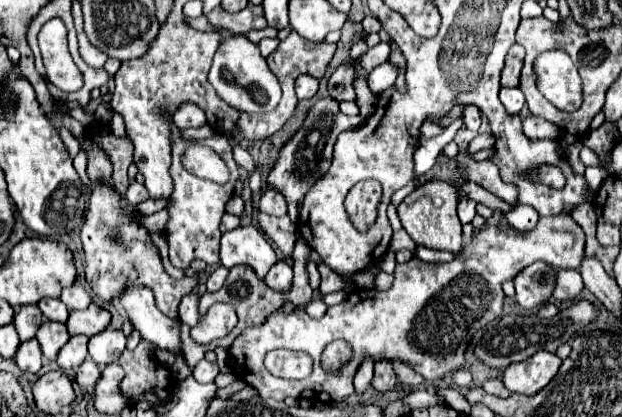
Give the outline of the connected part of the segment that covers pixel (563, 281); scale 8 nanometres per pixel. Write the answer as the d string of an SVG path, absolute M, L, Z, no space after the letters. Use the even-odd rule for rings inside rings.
M561 269L559 275L557 275L557 285L555 285L553 297L557 301L569 301L569 299L577 297L583 291L583 287L585 285L581 281L579 271L575 271L575 269Z

